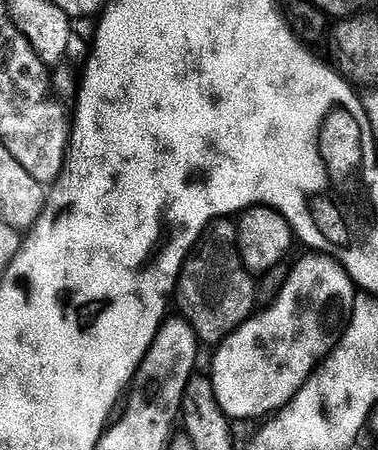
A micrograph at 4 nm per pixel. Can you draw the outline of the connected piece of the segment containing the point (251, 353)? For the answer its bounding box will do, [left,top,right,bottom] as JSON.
[213,254,355,421]

